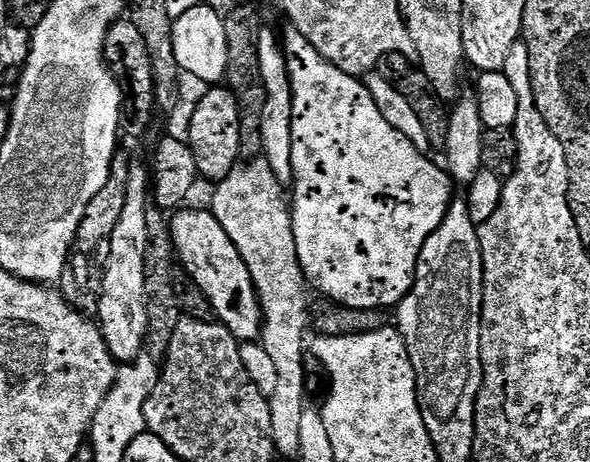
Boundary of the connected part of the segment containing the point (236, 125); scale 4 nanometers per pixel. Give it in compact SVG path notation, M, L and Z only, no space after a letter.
M212 86L196 104L188 120L186 143L194 154L197 173L211 182L227 178L240 160L240 107L226 86Z

